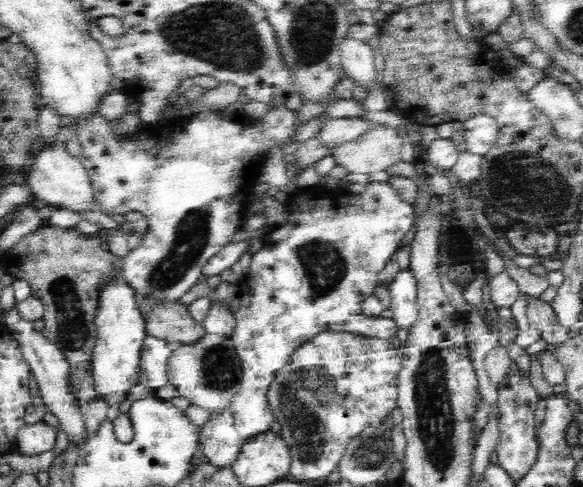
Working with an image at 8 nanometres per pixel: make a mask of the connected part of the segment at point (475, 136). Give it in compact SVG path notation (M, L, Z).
M475 115L462 123L465 129L466 150L471 154L485 156L495 144L498 135L497 120L489 115Z

